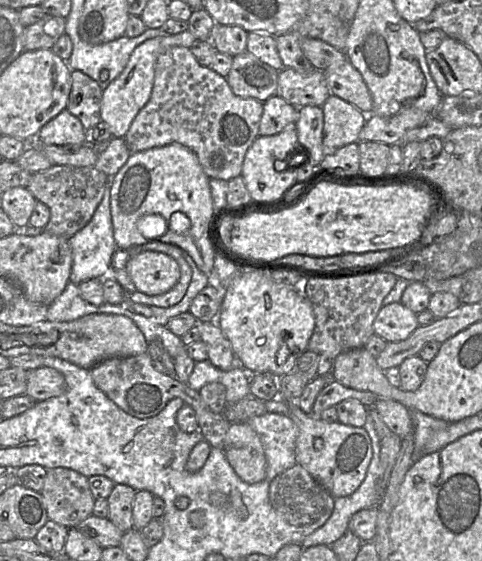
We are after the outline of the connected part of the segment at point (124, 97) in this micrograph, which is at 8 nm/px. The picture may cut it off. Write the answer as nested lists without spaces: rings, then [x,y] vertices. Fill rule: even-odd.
[[[185,31],[148,39],[134,49],[122,73],[103,91],[101,121],[109,126],[112,137],[125,137],[134,118],[149,101],[153,90],[155,64],[158,56],[173,46],[190,48],[196,41],[197,39],[192,33]]]

